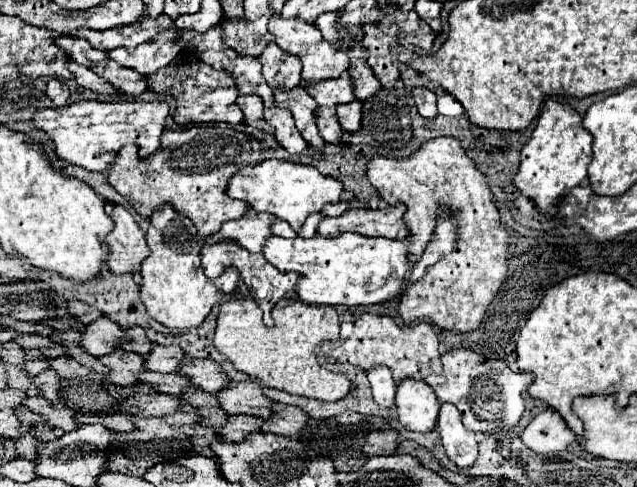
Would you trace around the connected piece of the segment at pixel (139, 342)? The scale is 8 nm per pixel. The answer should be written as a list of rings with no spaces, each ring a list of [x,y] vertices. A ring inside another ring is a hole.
[[[140,326],[128,328],[126,330],[126,340],[122,340],[124,350],[132,350],[132,352],[142,354],[142,356],[146,356],[146,352],[150,352],[152,346],[154,346],[154,342],[150,342],[144,328],[140,328]]]

